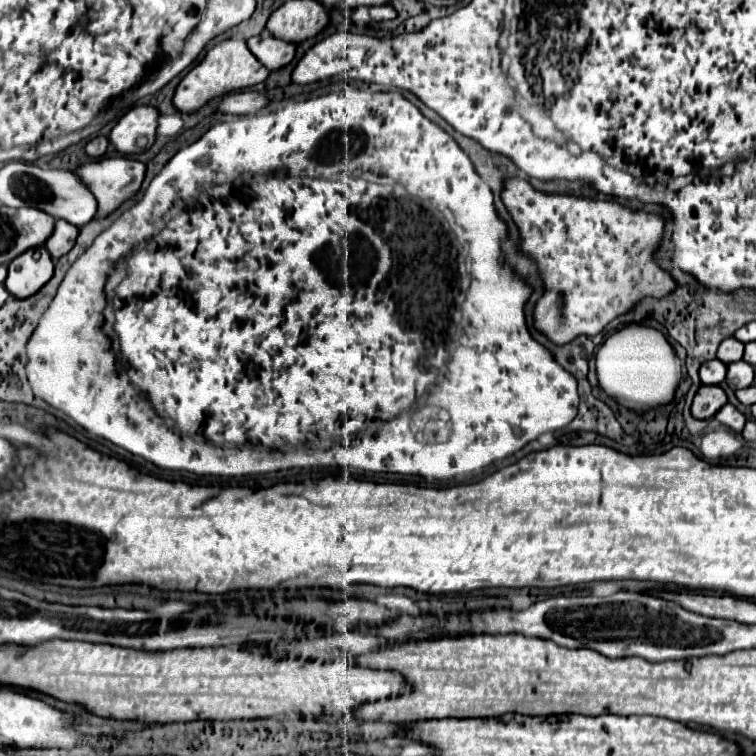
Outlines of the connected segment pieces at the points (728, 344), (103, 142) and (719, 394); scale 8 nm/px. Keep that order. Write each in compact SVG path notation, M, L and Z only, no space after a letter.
M726 338L718 348L718 360L726 364L742 360L742 354L744 354L744 344L740 344L736 338Z
M96 136L96 138L92 138L92 140L86 144L86 154L92 156L92 158L100 158L100 156L104 156L108 144L110 144L108 138L104 138L104 136Z
M700 386L692 402L692 414L694 418L710 420L726 402L726 392L720 386Z

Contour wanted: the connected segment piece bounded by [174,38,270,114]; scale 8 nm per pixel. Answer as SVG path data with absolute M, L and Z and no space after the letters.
M224 40L220 44L216 44L214 48L210 48L206 52L206 56L202 58L202 62L198 62L178 84L176 94L174 94L174 106L178 112L182 114L192 114L196 110L200 110L204 104L208 104L212 98L224 96L228 92L234 90L242 90L242 88L250 88L254 84L260 84L268 78L268 68L264 68L254 54L248 50L246 40Z

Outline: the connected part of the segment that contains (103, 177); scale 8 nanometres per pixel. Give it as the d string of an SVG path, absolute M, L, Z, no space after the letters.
M102 158L84 162L76 168L76 174L84 178L88 190L98 202L96 218L106 218L122 202L130 200L144 180L146 166L130 158Z

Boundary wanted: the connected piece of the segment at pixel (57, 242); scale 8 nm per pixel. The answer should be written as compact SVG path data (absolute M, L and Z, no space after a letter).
M56 220L56 228L54 228L54 234L46 240L46 250L50 252L52 260L56 262L60 256L68 254L72 250L72 246L76 244L76 238L78 238L78 228L64 222L64 220Z

